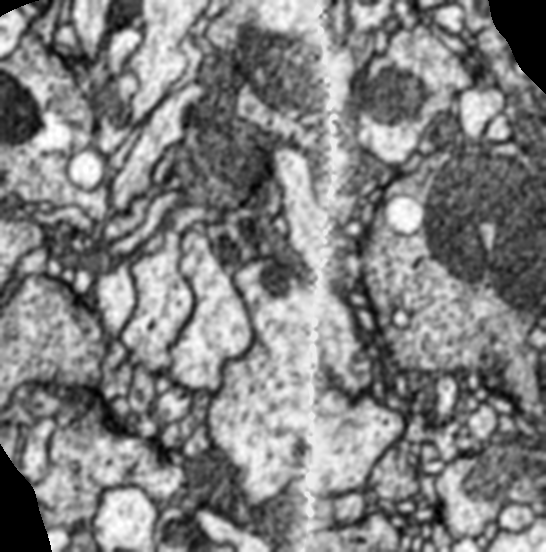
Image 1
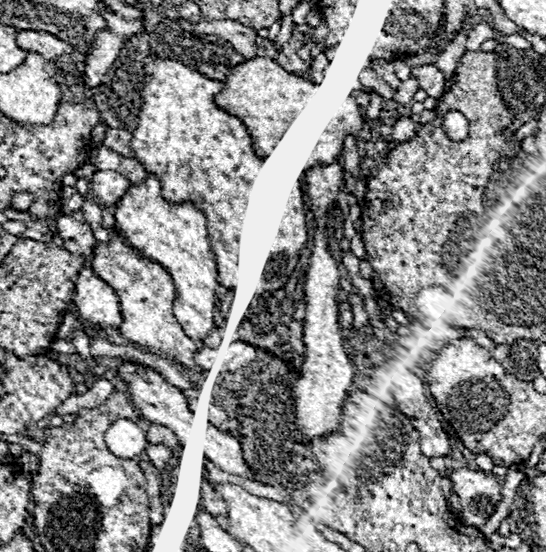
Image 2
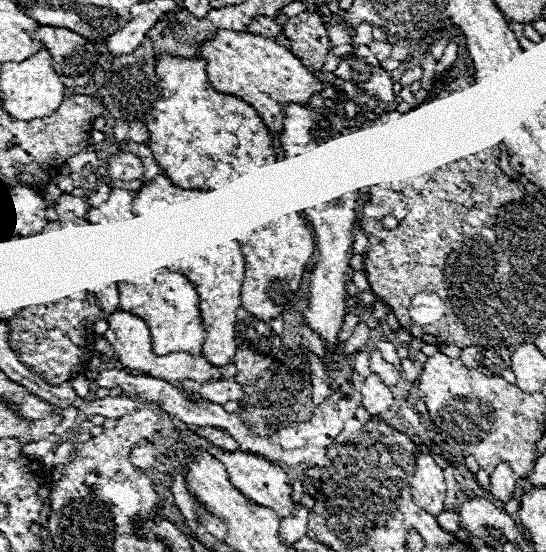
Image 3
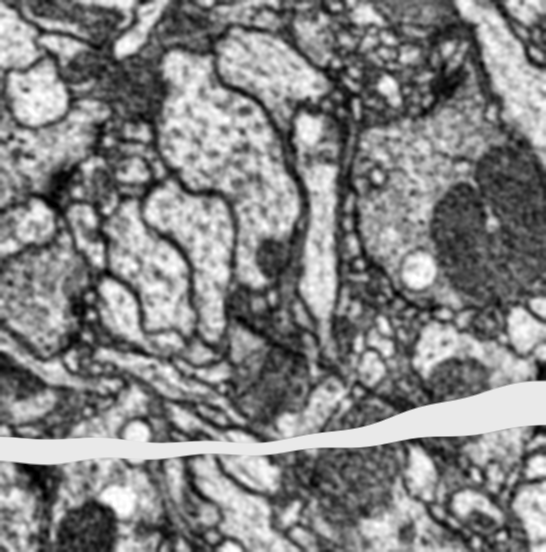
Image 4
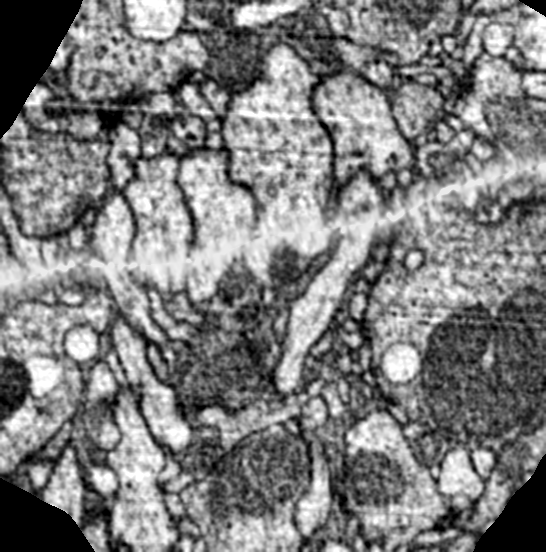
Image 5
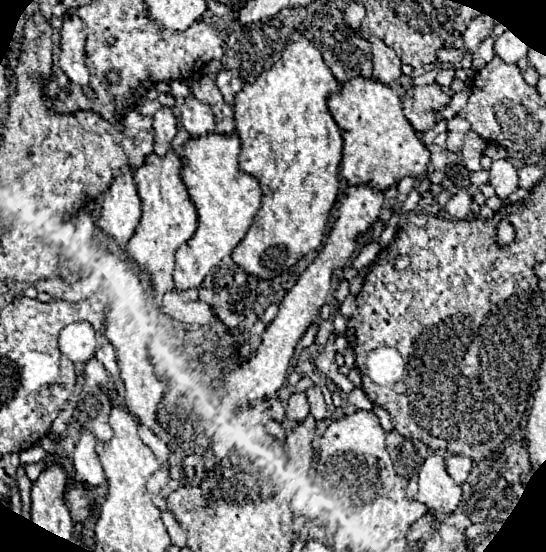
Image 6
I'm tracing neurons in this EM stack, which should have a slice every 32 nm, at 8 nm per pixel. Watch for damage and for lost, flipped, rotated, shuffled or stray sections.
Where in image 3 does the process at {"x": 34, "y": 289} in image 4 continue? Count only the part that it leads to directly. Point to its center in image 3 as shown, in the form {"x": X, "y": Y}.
{"x": 54, "y": 336}

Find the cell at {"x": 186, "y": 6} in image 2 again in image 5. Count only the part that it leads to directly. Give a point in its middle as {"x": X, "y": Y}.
{"x": 339, "y": 24}

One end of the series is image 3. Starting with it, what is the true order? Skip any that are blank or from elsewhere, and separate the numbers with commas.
3, 4, 5, 1, 6, 2

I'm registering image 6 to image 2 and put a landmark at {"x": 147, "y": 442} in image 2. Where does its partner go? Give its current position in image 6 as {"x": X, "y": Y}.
{"x": 94, "y": 355}

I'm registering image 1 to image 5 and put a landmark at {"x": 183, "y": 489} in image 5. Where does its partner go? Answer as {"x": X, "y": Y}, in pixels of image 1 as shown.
{"x": 207, "y": 41}

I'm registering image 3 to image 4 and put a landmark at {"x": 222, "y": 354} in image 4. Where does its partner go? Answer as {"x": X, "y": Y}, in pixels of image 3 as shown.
{"x": 228, "y": 373}

